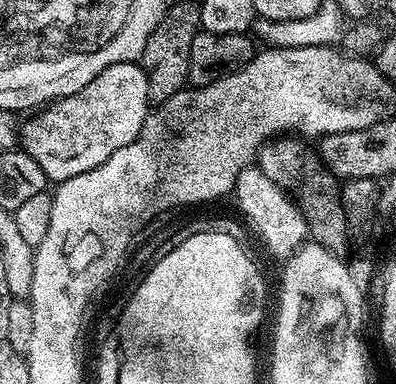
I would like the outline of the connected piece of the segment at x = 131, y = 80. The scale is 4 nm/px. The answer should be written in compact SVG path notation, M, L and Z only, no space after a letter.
M135 61L115 63L99 71L99 75L95 75L87 87L75 91L75 95L48 102L33 115L38 117L31 118L29 126L20 130L19 145L43 167L46 179L60 183L107 163L119 147L127 147L127 143L137 138L150 112L145 68Z

